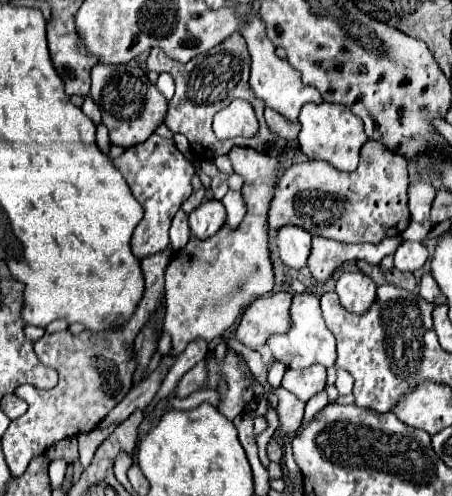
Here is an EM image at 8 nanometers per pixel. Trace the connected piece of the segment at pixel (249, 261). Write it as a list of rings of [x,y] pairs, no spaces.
[[[232,147],[230,161],[234,173],[244,179],[242,197],[246,201],[246,215],[242,223],[230,229],[226,223],[222,229],[208,239],[192,237],[184,249],[180,249],[168,269],[166,269],[166,319],[162,331],[170,335],[172,349],[168,355],[162,355],[162,361],[156,371],[152,371],[140,385],[132,387],[130,393],[108,413],[108,417],[96,427],[98,431],[108,429],[114,423],[122,423],[134,409],[146,409],[156,397],[166,373],[176,363],[176,357],[186,349],[194,339],[212,341],[222,337],[224,331],[232,329],[242,315],[242,311],[258,297],[274,289],[274,269],[270,261],[270,237],[268,237],[268,209],[274,197],[278,169],[282,163],[280,153],[262,153],[250,147]]]

